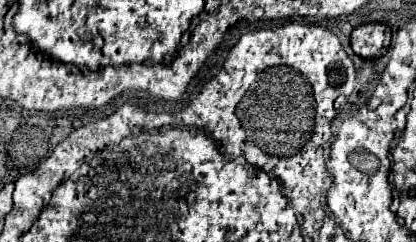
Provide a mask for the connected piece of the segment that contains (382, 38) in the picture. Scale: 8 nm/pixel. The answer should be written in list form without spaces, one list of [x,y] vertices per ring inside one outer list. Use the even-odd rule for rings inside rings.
[[[367,23],[351,33],[351,49],[363,59],[377,59],[391,47],[391,29],[381,23]]]

